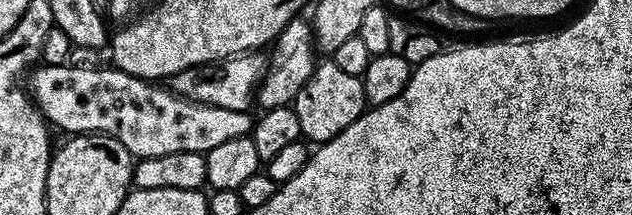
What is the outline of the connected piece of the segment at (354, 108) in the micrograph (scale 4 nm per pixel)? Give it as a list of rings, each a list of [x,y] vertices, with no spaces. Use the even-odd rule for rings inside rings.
[[[326,60],[323,66],[322,63],[315,65],[311,78],[300,88],[292,105],[296,120],[300,120],[302,138],[314,144],[330,142],[340,136],[340,132],[344,132],[348,124],[355,122],[368,109],[363,79],[347,67],[345,70],[344,67],[337,66],[334,60]]]

